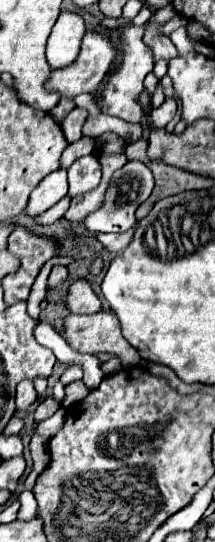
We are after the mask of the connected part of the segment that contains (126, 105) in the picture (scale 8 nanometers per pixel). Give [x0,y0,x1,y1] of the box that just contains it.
[97,26,153,122]

